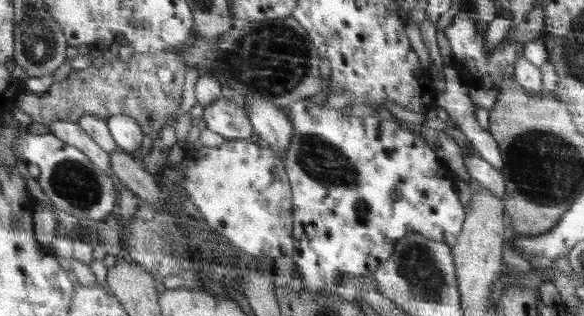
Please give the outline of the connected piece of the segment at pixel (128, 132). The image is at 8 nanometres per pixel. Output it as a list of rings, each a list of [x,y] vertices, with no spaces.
[[[118,114],[109,119],[109,126],[121,151],[138,153],[146,134],[138,119]]]

